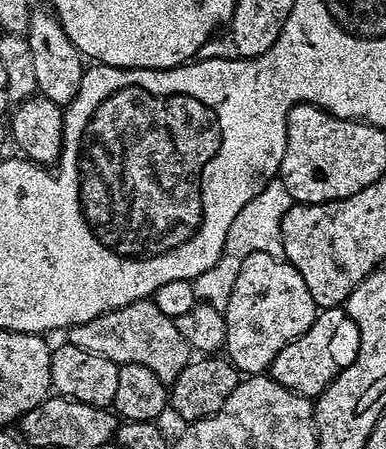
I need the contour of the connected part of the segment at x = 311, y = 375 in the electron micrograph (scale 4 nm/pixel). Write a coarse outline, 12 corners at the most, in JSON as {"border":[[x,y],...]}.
{"border":[[343,308],[274,355],[270,376],[315,399],[354,363],[358,327]]}

